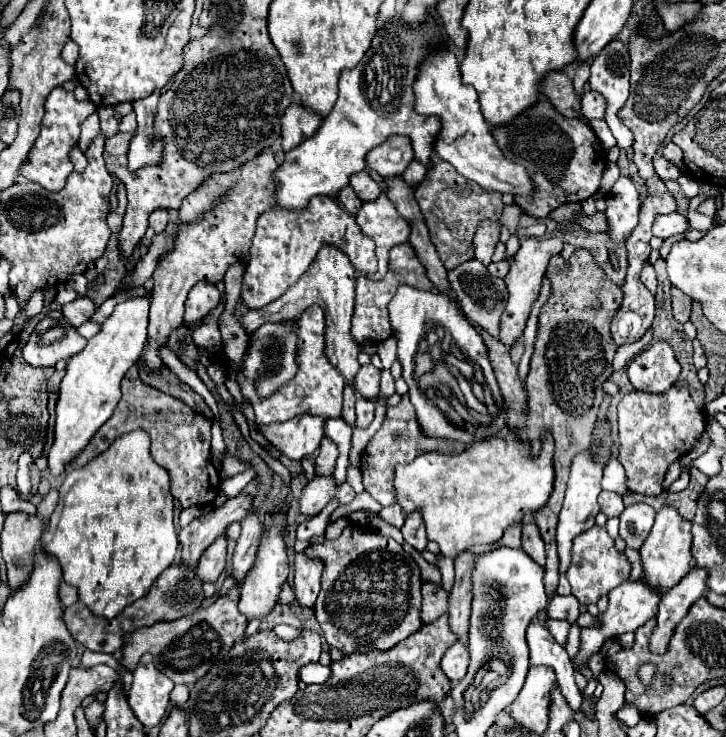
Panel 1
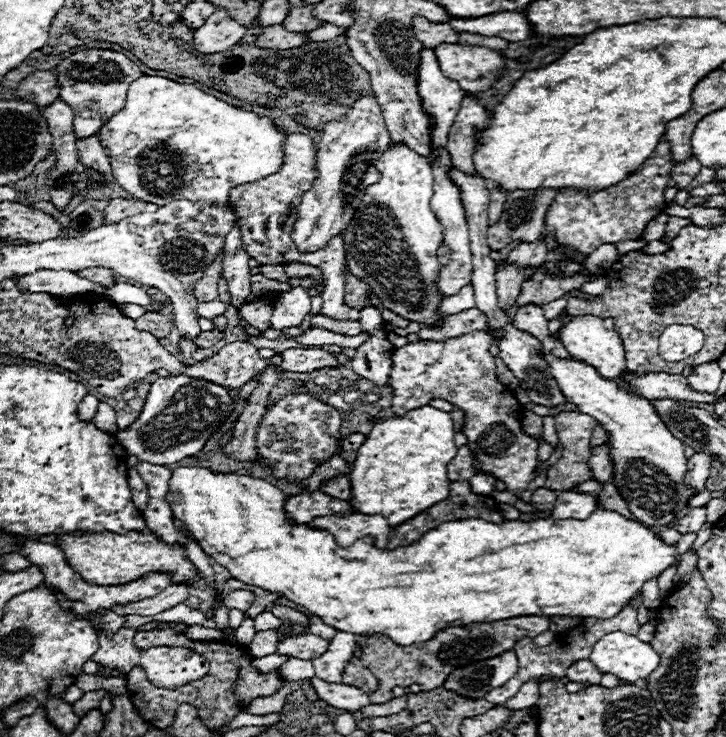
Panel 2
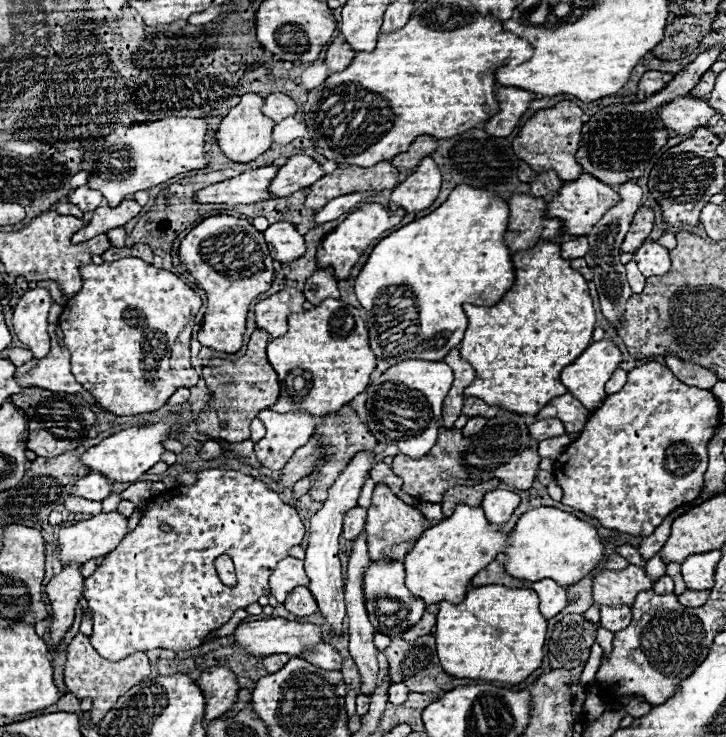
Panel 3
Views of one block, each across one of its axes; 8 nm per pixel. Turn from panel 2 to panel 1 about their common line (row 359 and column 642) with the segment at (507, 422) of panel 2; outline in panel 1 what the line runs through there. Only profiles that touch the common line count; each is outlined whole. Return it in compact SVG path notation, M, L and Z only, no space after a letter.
M672 386L666 392L630 392L618 404L620 456L626 470L626 486L632 492L658 496L668 466L692 448L692 442L706 428L706 412L700 410L684 386Z

